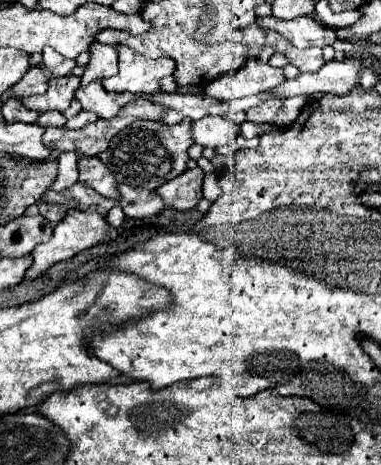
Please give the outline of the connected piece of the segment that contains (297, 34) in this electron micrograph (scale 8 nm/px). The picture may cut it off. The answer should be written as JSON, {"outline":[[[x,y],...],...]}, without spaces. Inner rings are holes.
{"outline":[[[265,17],[265,19],[259,19],[259,23],[265,29],[273,29],[273,31],[281,33],[285,39],[289,39],[299,49],[325,47],[325,45],[333,45],[337,41],[335,31],[321,25],[313,17],[297,17],[291,21],[283,21],[277,17]]]}

